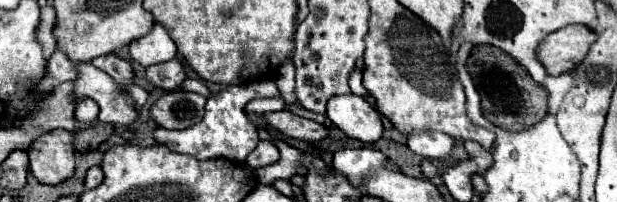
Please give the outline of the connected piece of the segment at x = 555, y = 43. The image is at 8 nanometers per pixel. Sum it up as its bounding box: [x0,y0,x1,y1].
[539,25,595,75]

